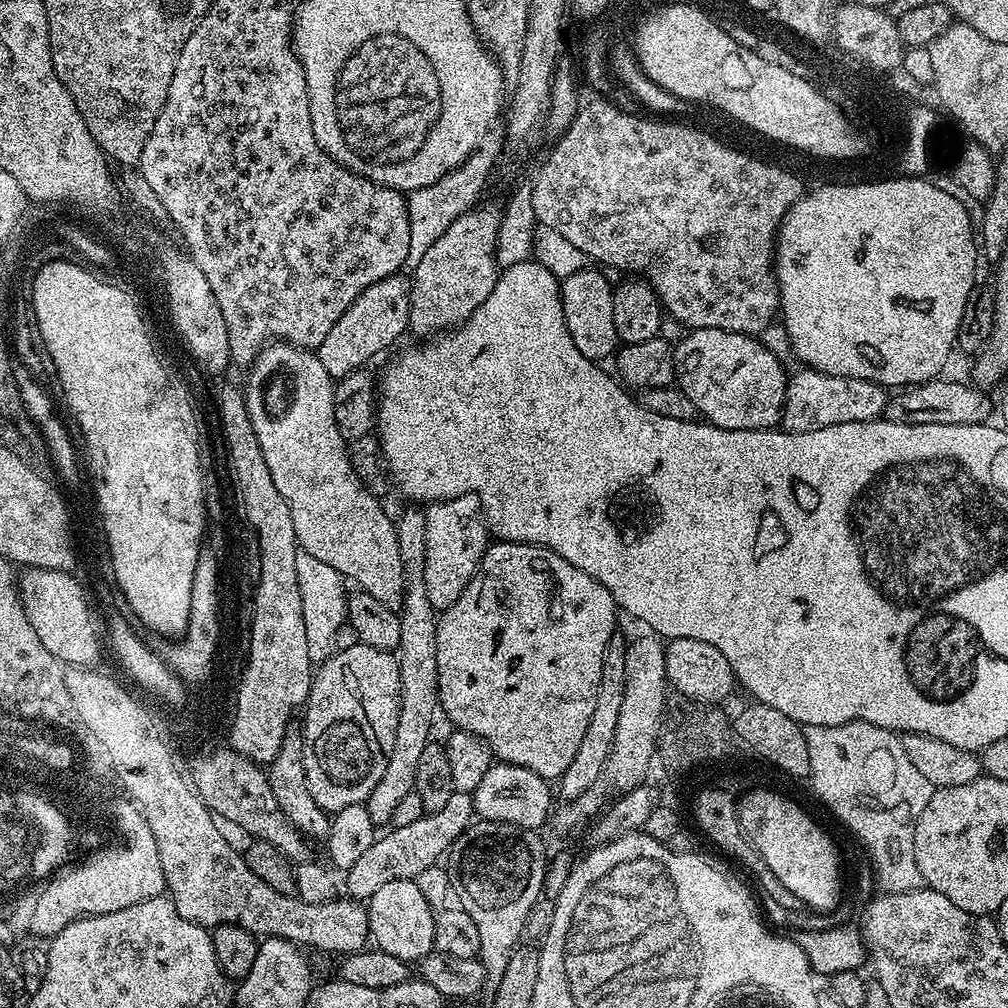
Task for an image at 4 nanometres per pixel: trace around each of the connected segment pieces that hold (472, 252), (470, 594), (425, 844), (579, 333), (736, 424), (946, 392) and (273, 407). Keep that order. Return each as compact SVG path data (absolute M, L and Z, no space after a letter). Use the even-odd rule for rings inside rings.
M477 207L464 212L454 222L450 222L446 234L422 254L422 258L410 272L410 314L408 327L416 338L431 338L443 334L449 328L464 323L470 314L494 290L498 275L496 260L496 239L499 234L501 213L492 208Z
M510 540L489 543L474 578L468 583L466 590L462 590L458 602L443 609L436 621L439 711L448 715L453 729L469 732L485 740L497 761L534 770L534 774L538 774L543 780L555 781L563 776L570 762L574 762L574 754L578 754L578 746L586 735L586 725L594 714L594 702L598 702L598 686L602 682L602 666L607 657L604 655L616 632L616 616L618 617L618 609L610 590L606 590L602 582L590 578L590 574L578 570L578 566L570 566L570 562L566 562L566 558L558 553L549 548L539 548L536 544L514 544Z
M453 791L450 802L442 806L442 810L431 814L425 814L418 818L418 822L410 822L410 826L392 828L381 835L354 862L354 866L347 869L348 892L351 899L361 902L367 901L369 896L378 890L378 886L386 886L386 882L395 880L415 880L422 870L430 870L430 866L440 864L443 856L446 857L452 851L452 845L462 833L472 827L474 823L474 809L472 806L472 793Z
M587 266L560 280L562 314L566 318L566 330L574 338L574 346L593 362L604 362L617 351L618 341L614 330L614 284L608 281L596 266Z
M693 328L684 335L674 348L676 384L707 423L726 430L772 430L781 423L789 373L769 345L730 330Z
M944 379L927 380L925 384L905 387L899 394L889 399L888 405L884 408L883 419L899 424L937 424L938 426L986 424L993 419L994 400L984 393L987 391L971 383L959 384L956 380Z
M287 342L269 343L256 356L246 376L248 381L242 384L246 414L250 414L250 426L254 426L254 434L258 434L262 458L266 458L266 466L270 466L270 478L274 478L278 494L288 500L297 545L343 577L356 578L361 591L393 610L399 609L404 600L404 572L396 524L352 469L349 445L334 422L334 378L326 366L322 366L315 351Z

